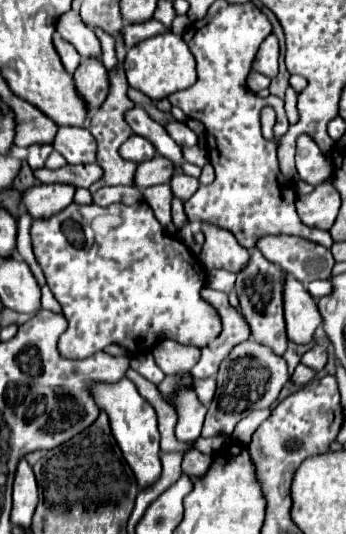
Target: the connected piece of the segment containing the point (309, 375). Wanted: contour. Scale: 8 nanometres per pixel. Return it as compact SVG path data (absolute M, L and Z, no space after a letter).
M298 364L296 372L292 376L292 382L296 382L296 384L308 384L314 378L316 378L316 370L312 370L312 368L304 366L304 364Z

